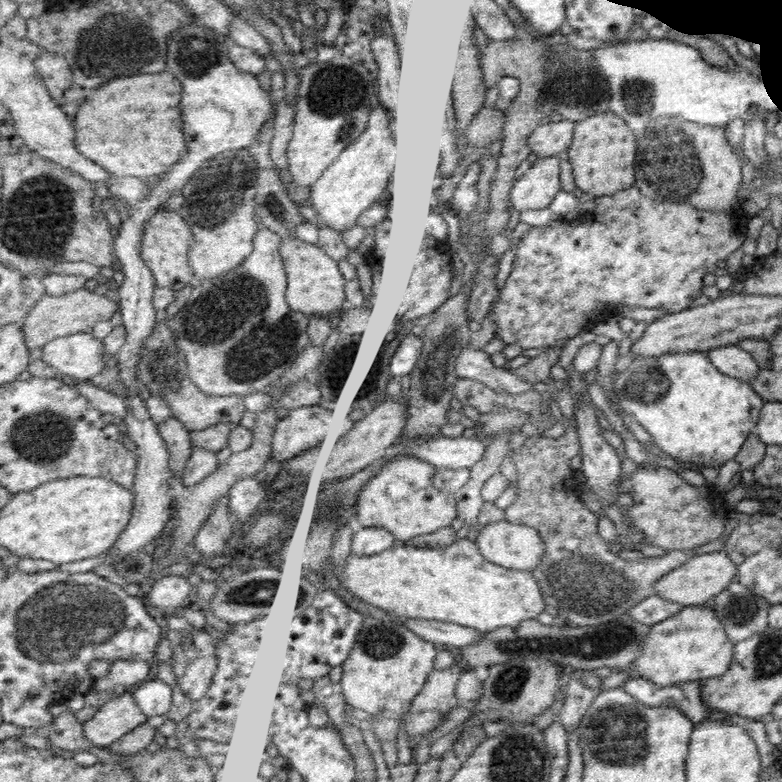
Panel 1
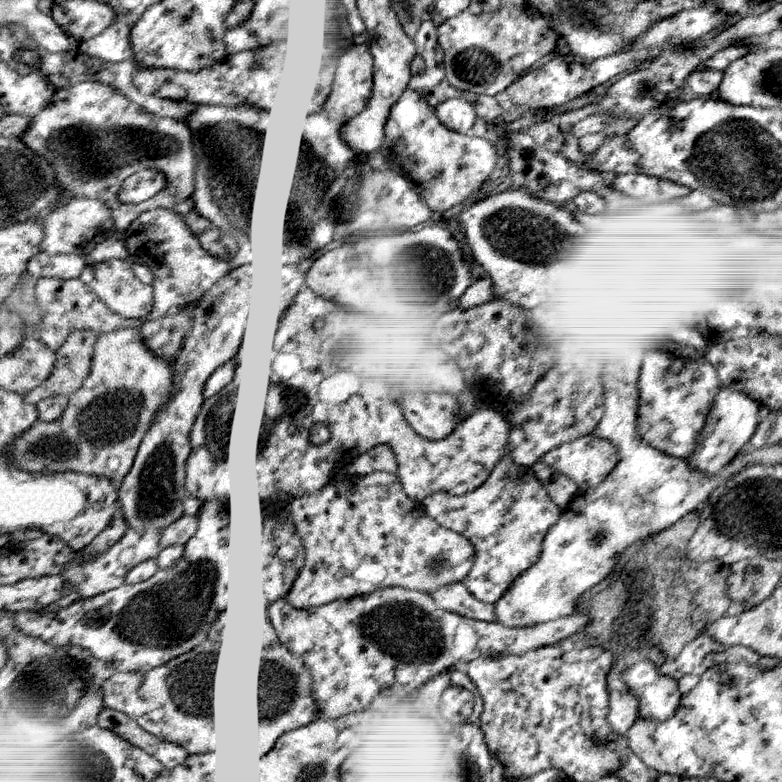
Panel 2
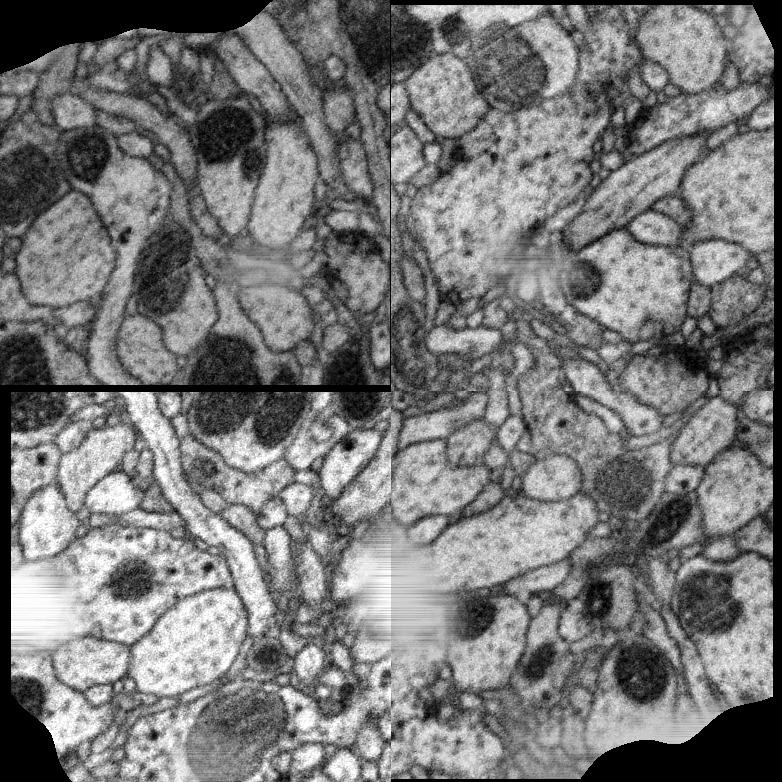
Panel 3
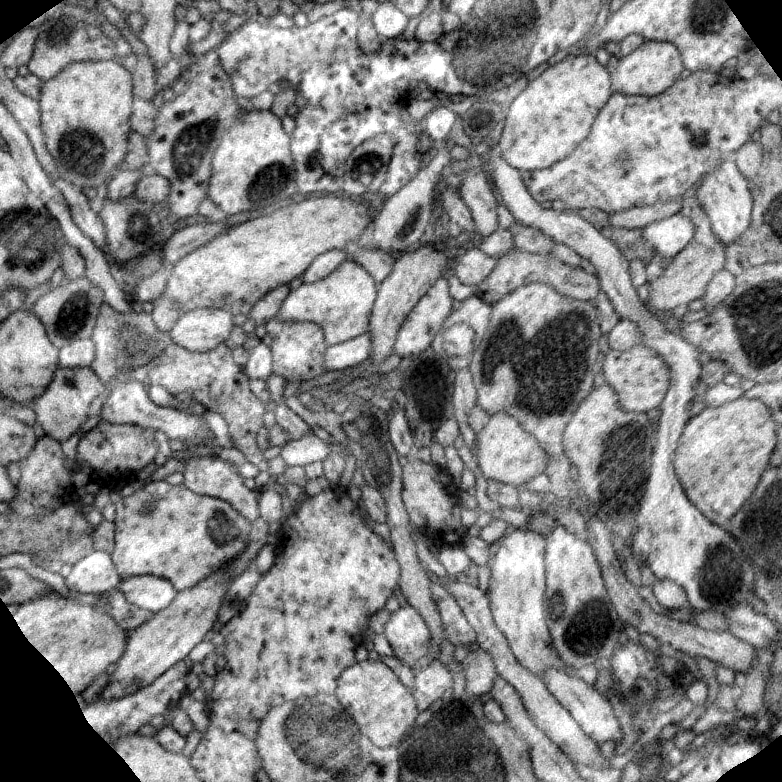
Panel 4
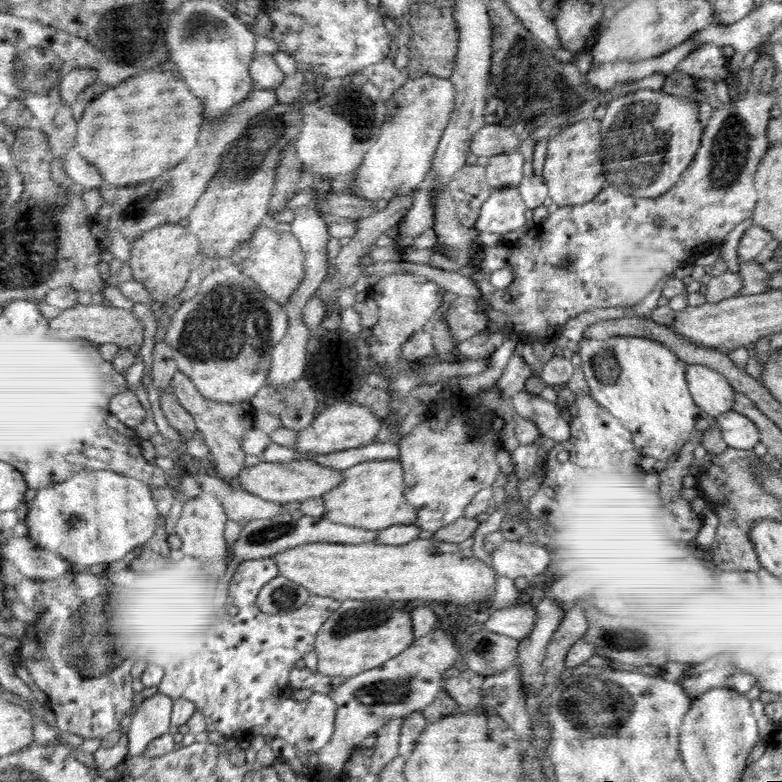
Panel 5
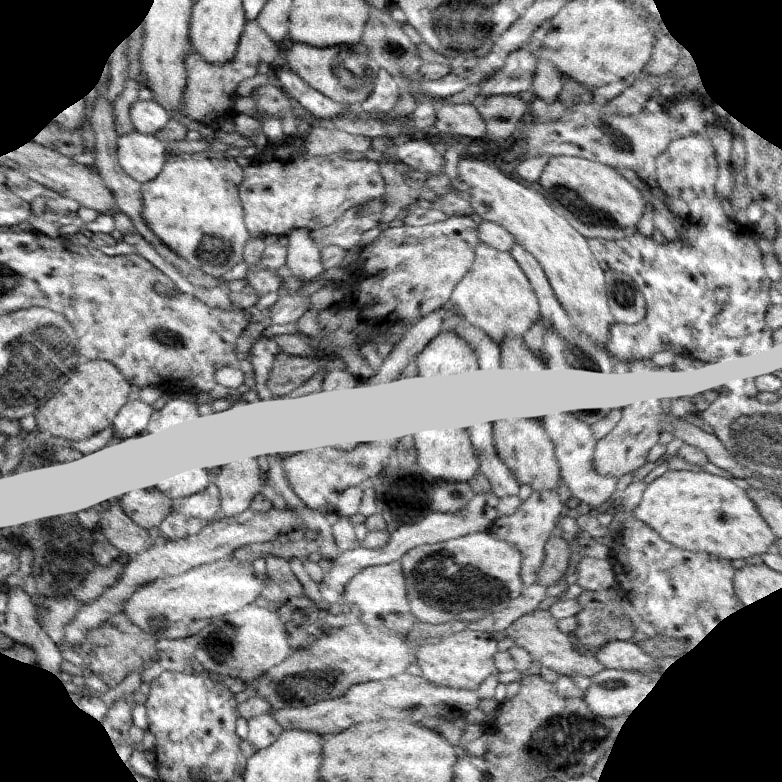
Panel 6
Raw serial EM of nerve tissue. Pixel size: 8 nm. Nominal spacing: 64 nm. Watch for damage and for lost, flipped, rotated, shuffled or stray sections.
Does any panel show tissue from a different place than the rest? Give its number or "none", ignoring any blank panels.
2

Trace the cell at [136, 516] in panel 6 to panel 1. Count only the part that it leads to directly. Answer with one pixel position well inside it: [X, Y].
[553, 138]

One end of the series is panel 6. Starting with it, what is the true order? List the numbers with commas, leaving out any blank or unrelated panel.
6, 5, 4, 3, 1

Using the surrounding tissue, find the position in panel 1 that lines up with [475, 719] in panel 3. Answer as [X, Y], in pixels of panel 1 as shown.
[343, 733]

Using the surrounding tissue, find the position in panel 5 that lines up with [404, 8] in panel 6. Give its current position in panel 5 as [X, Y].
[657, 678]

